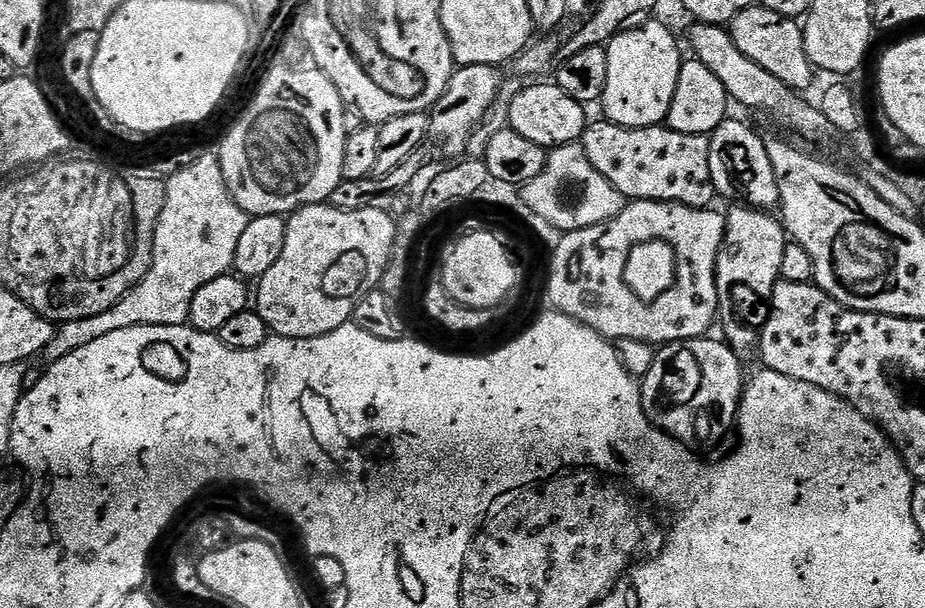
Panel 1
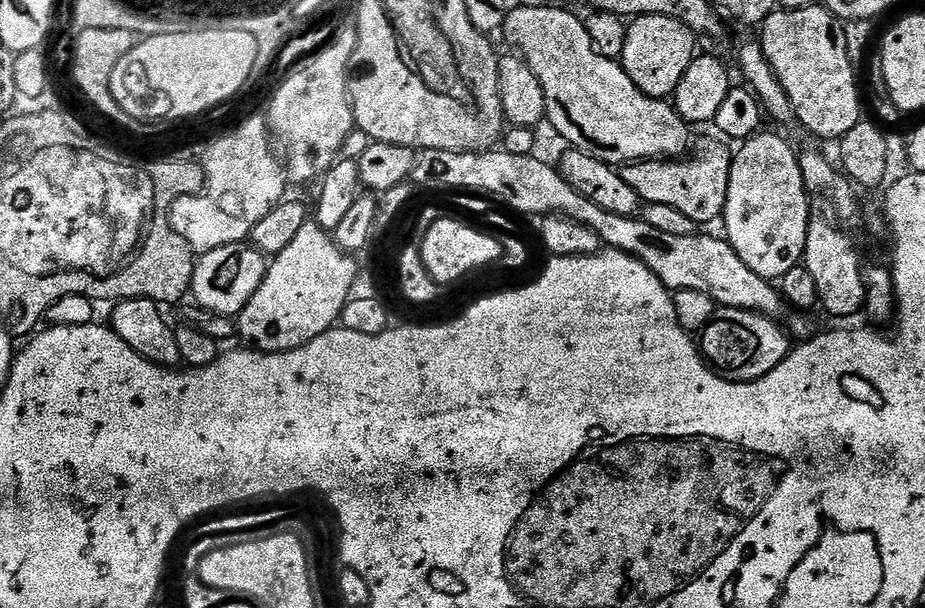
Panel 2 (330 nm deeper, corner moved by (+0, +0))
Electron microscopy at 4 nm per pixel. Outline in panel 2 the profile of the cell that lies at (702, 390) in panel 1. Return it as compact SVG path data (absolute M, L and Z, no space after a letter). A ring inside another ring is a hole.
M737 308L717 311L716 317L704 327L698 347L705 360L715 371L733 384L748 384L751 380L770 374L788 357L790 336L776 325L777 321L757 312Z

